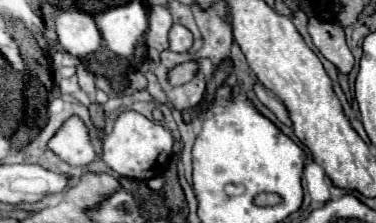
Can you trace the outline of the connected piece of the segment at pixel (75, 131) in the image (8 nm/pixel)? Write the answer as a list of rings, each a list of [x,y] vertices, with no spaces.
[[[77,115],[65,121],[65,125],[49,141],[49,147],[69,165],[89,165],[95,157],[95,151],[87,139],[87,127]]]

